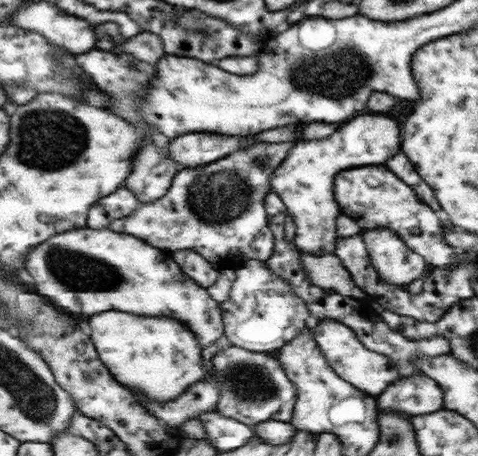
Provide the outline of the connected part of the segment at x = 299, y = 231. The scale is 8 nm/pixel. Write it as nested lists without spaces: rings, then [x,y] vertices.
[[[381,115],[353,117],[325,139],[297,140],[272,179],[272,191],[281,197],[287,215],[293,218],[293,241],[297,249],[310,254],[333,254],[338,239],[335,235],[335,219],[342,214],[334,197],[333,178],[339,172],[361,168],[361,165],[385,165],[399,149],[401,131],[397,123]]]

